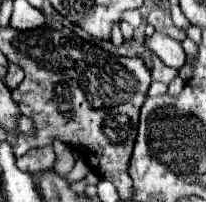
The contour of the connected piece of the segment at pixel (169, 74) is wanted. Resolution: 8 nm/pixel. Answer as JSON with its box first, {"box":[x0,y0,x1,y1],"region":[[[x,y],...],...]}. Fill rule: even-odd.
{"box":[151,55,177,85],"region":[[[153,55],[153,57],[151,57],[151,61],[153,61],[153,69],[151,69],[153,81],[161,81],[161,83],[169,85],[169,83],[177,77],[177,69],[167,67],[167,65],[157,57],[157,55]]]}

